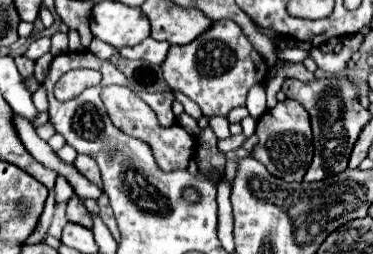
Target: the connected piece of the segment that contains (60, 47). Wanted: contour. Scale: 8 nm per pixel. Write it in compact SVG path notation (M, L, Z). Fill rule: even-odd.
M54 34L52 36L52 56L58 56L58 54L64 54L66 50L68 50L68 36L66 34ZM54 36L56 36L56 40L54 40Z

